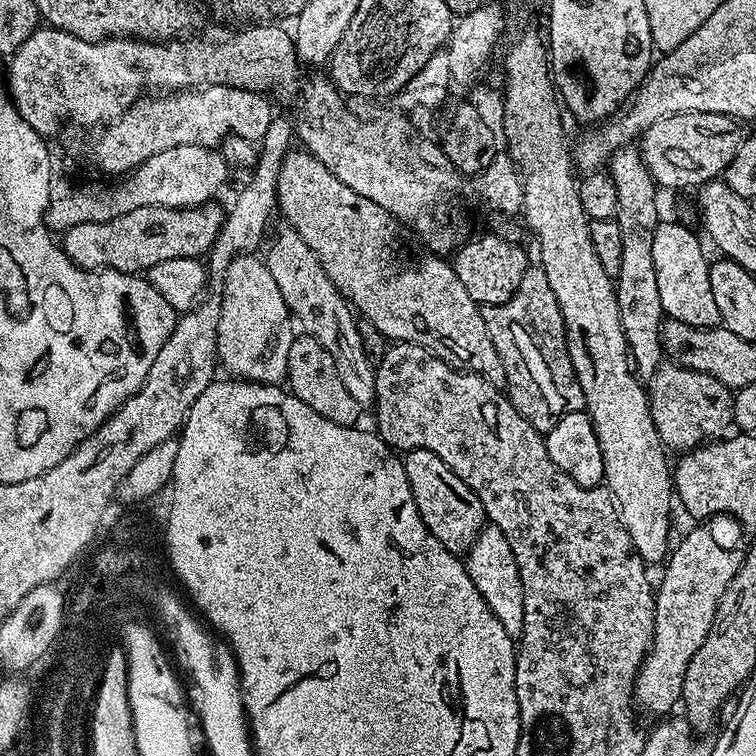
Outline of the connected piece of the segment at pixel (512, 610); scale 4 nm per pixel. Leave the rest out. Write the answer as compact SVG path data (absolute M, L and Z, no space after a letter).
M485 523L478 534L474 546L466 554L464 568L470 574L470 582L478 586L478 594L490 606L494 618L502 622L502 626L513 637L519 637L522 630L522 578L518 574L518 562L514 562L514 550L510 550L510 542L506 542L506 534L498 530L498 526Z

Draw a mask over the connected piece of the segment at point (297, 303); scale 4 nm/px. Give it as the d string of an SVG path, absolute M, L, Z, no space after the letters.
M289 228L282 230L264 255L266 266L280 288L280 294L291 317L297 325L299 322L302 326L301 331L314 337L330 354L335 372L350 398L353 398L361 409L369 409L376 401L376 371L373 361L369 359L365 347L362 346L359 325L353 309L330 282L330 278L326 277L326 272L310 248L302 242L301 236Z

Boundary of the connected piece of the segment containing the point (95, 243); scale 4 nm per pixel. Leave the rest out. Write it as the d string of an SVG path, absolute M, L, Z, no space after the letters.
M216 202L190 208L142 206L113 220L90 222L66 230L62 234L62 247L80 268L113 268L116 272L136 274L158 262L166 262L166 258L203 257L216 241L224 217L225 213L222 208L220 212Z

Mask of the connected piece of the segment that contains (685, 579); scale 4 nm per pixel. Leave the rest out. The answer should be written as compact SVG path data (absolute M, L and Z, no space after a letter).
M692 526L688 533L681 538L680 541L675 541L674 547L671 549L670 555L667 557L666 563L663 565L664 577L661 578L660 584L658 580L658 587L655 589L654 595L656 597L656 609L654 610L654 634L652 635L652 644L648 648L647 654L644 655L644 661L640 663L640 669L636 675L636 681L632 684L632 694L637 705L640 704L648 712L664 712L660 714L668 714L672 707L681 703L684 695L684 679L686 678L686 666L690 666L690 658L694 658L694 654L698 654L698 646L702 646L702 642L706 642L706 634L710 634L712 623L714 622L714 614L718 610L718 602L722 598L722 594L726 590L726 586L730 586L730 582L734 578L734 574L738 574L740 569L740 561L742 559L741 553L738 551L731 552L728 548L723 548L710 533L704 529L704 526Z

